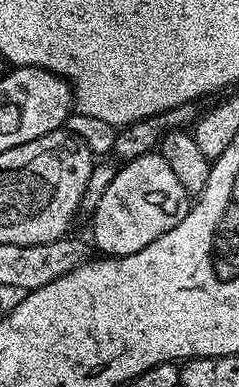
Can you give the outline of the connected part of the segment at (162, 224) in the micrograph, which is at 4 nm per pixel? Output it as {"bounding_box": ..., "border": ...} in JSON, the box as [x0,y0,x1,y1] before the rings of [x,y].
{"bounding_box":[93,153,193,257],"border":[[[157,153],[139,156],[124,162],[118,168],[109,184],[109,189],[101,196],[101,201],[93,213],[95,219],[95,243],[107,257],[128,255],[145,249],[161,233],[169,233],[185,217],[193,205],[187,190],[177,181],[173,169]]]}

